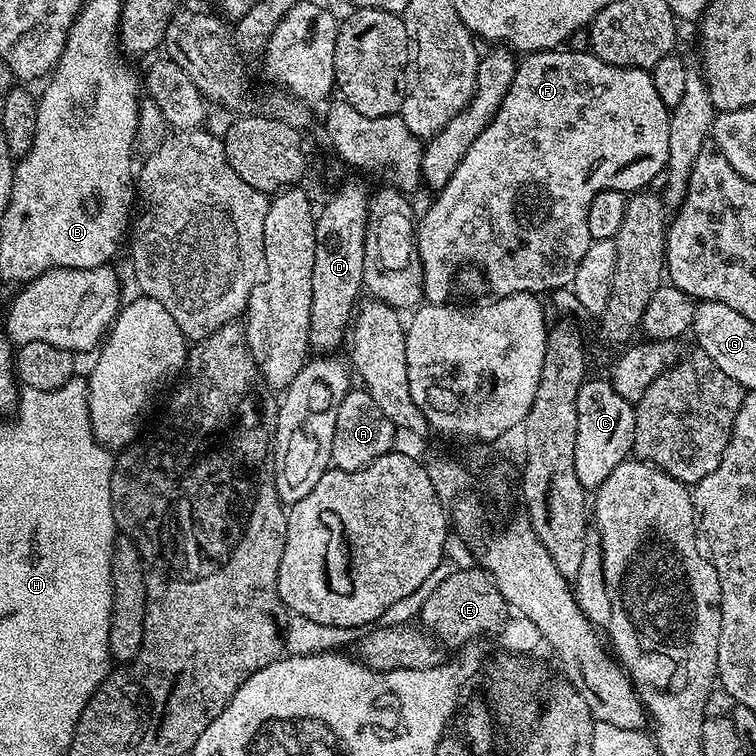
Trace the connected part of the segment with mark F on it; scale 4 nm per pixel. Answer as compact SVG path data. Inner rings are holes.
M545 50L542 52L527 53L517 63L514 82L510 82L510 90L498 114L474 138L470 150L458 162L452 177L446 182L444 188L435 193L436 201L424 212L424 217L419 217L416 224L416 245L422 262L422 276L424 286L424 300L429 304L449 303L448 296L454 292L454 285L460 275L460 269L465 266L479 265L489 289L493 288L497 297L509 296L515 292L535 292L537 294L555 294L567 289L574 282L574 274L578 274L578 262L586 255L586 250L592 245L590 226L586 226L586 214L590 214L590 202L594 202L594 194L603 188L619 188L621 190L640 190L656 175L663 173L668 167L670 154L670 126L668 118L670 109L658 98L658 90L654 90L651 71L643 68L623 68L614 66L610 62L602 62L590 50L584 52L564 52L565 50Z

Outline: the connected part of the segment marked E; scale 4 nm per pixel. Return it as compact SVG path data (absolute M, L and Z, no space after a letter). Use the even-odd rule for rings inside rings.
M460 568L452 572L428 597L420 608L419 623L435 639L444 645L445 649L460 650L465 645L473 643L478 636L487 632L499 633L506 623L504 611L509 611L509 604L498 590L494 578L484 568Z

